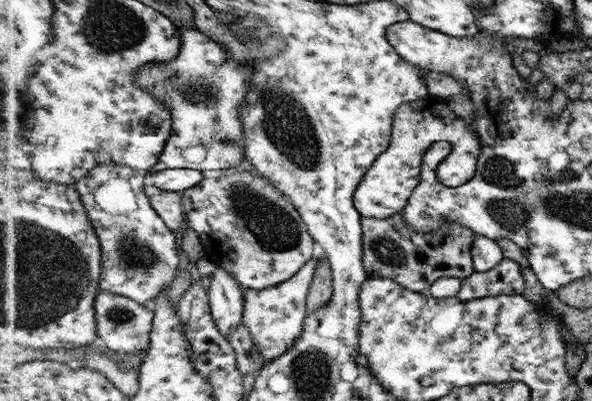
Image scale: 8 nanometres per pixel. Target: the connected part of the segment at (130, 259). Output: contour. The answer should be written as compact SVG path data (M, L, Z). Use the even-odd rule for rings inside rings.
M101 163L86 179L75 184L82 194L86 209L93 220L103 247L104 270L102 274L101 290L119 294L134 299L146 306L153 307L156 299L162 297L164 291L172 288L176 283L177 273L180 271L180 239L166 223L166 220L153 206L153 200L147 194L146 188L150 180L145 171L130 167L124 163Z

